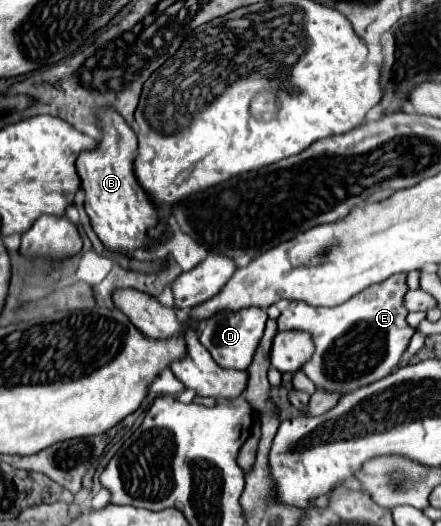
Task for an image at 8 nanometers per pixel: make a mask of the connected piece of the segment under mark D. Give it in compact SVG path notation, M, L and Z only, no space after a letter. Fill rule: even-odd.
M244 308L240 312L220 312L200 324L200 342L212 354L218 366L228 370L246 370L252 364L258 342L264 334L264 324L268 316L262 308Z

